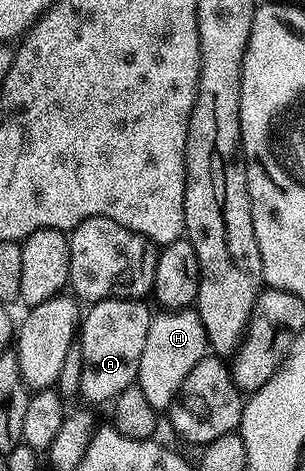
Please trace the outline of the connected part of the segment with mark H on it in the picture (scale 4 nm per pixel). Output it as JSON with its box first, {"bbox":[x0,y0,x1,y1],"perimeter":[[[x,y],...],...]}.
{"bbox":[137,310,208,414],"perimeter":[[[163,310],[152,315],[149,334],[145,334],[145,346],[141,350],[141,366],[137,366],[137,383],[155,412],[163,414],[170,409],[185,378],[189,378],[189,370],[193,370],[208,352],[207,335],[198,312]]]}

